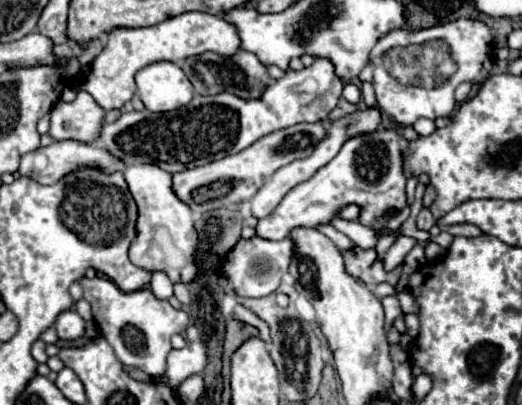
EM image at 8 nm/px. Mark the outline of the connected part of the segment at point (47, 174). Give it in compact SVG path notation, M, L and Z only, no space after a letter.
M65 140L65 142L53 142L47 148L39 148L31 154L25 154L21 158L21 168L19 174L25 178L33 178L39 184L55 184L59 178L63 178L65 174L83 168L83 166L97 166L103 172L115 172L121 170L121 162L115 160L107 150L103 150L101 146L95 144L83 144L83 142L75 142L75 140Z

